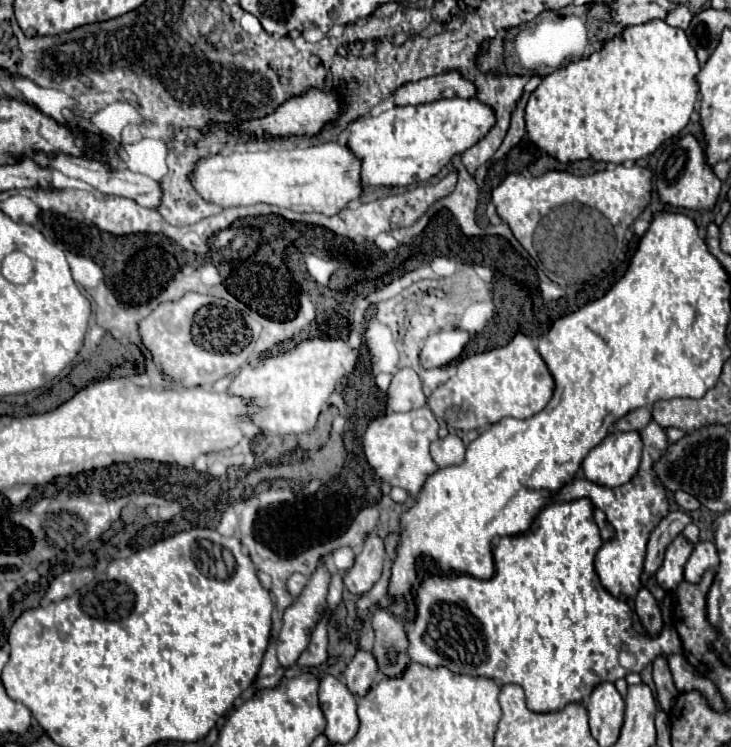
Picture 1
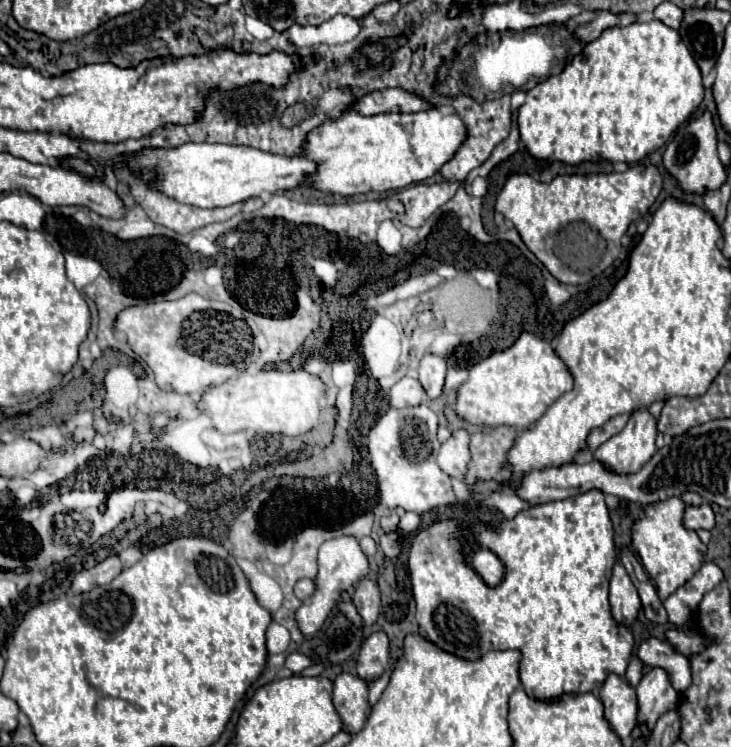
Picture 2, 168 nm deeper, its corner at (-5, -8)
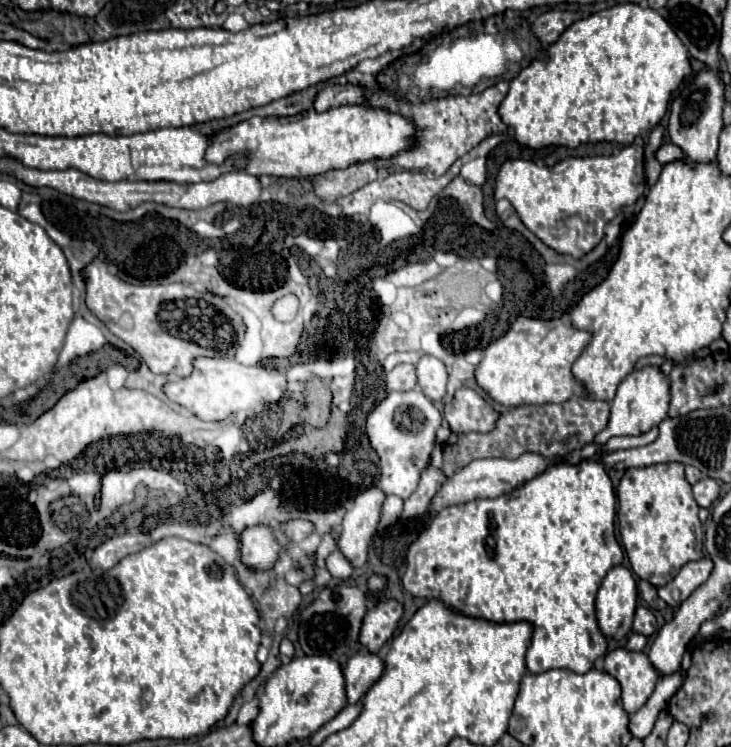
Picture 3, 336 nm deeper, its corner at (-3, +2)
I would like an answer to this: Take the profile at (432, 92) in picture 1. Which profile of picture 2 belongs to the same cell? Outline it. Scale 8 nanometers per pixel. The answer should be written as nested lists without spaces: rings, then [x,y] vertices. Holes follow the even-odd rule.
[[[386,88],[366,94],[352,108],[364,116],[374,116],[382,112],[422,112],[434,106],[426,98],[404,88]]]

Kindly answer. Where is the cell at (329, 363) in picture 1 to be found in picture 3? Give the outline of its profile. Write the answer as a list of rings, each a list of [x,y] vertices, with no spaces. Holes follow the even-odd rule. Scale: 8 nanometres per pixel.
[[[198,358],[194,360],[194,372],[186,378],[164,384],[164,394],[194,412],[200,420],[224,420],[238,410],[262,410],[264,406],[282,398],[294,398],[304,402],[302,392],[290,392],[286,376],[278,370],[266,370],[262,366],[242,366],[232,358]]]

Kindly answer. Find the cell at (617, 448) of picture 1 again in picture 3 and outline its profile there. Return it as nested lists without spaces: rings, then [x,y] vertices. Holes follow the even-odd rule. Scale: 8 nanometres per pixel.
[[[646,366],[642,370],[630,372],[620,382],[618,392],[612,400],[608,428],[602,430],[594,438],[594,442],[604,444],[612,436],[638,436],[642,432],[648,432],[652,426],[660,424],[668,416],[668,404],[670,404],[670,378],[660,370],[660,366]]]

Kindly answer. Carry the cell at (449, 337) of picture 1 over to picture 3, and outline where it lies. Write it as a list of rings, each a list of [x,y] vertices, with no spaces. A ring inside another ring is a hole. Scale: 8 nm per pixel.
[[[424,356],[420,358],[416,372],[418,372],[418,384],[422,392],[426,392],[426,396],[432,402],[442,400],[446,394],[446,382],[448,382],[446,366],[434,356]]]

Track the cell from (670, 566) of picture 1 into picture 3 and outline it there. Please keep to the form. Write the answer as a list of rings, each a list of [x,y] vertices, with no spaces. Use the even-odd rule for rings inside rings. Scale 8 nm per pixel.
[[[652,464],[648,468],[624,470],[618,484],[618,530],[622,546],[628,554],[632,572],[648,580],[652,586],[666,586],[678,570],[692,560],[702,558],[702,522],[698,520],[698,504],[692,496],[692,486],[684,476],[684,464]]]

